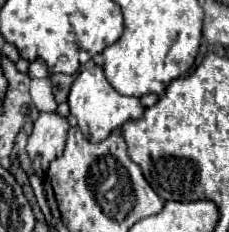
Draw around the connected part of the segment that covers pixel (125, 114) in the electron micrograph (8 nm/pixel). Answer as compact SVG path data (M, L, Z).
M89 61L89 63L85 63L81 67L79 77L71 85L71 91L69 91L69 99L67 101L69 101L69 107L71 107L71 115L75 117L79 129L93 143L103 141L113 129L121 127L125 121L139 119L143 115L143 107L141 107L139 99L117 93L109 85L109 81L107 81L107 77L103 73L103 67L95 65L93 61Z

